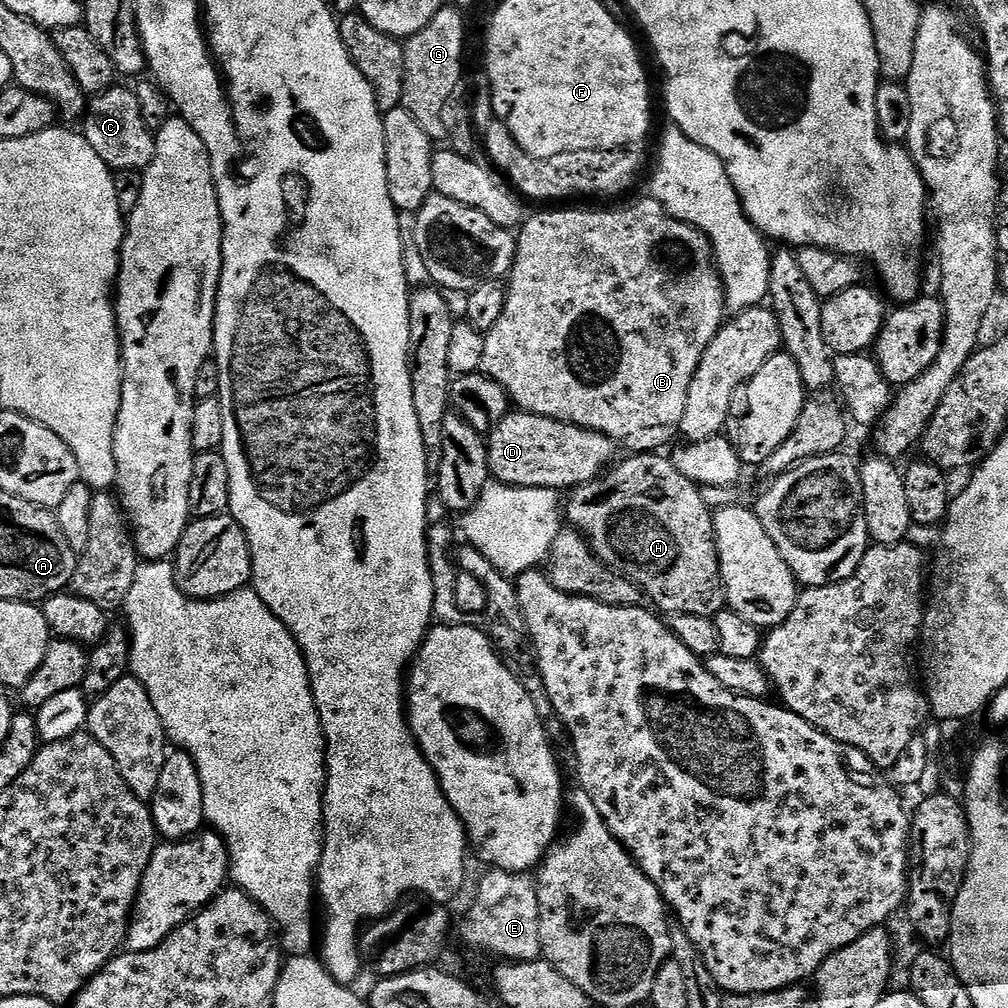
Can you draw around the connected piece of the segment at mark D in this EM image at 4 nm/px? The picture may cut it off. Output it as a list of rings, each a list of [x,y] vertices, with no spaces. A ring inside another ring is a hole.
[[[519,410],[509,411],[495,430],[487,433],[486,443],[491,479],[515,488],[580,488],[603,476],[614,460],[614,441],[609,436]]]

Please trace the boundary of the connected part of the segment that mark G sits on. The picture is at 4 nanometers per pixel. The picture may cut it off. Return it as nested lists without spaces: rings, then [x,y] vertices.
[[[445,6],[434,14],[432,21],[422,31],[403,41],[404,45],[404,85],[402,86],[402,107],[406,109],[426,130],[428,137],[440,142],[447,137],[448,131],[442,122],[442,110],[446,102],[457,95],[460,75],[464,72],[464,16],[465,13],[455,6]]]

